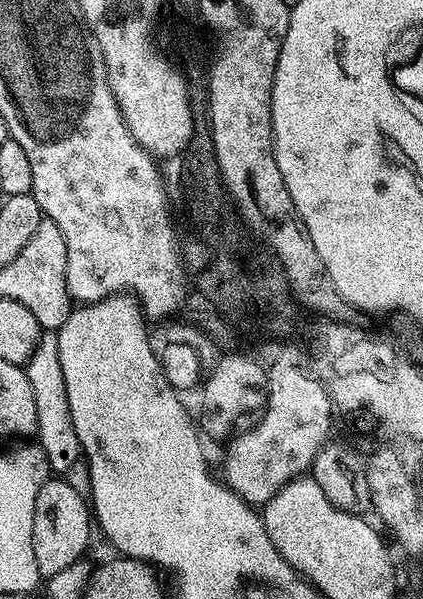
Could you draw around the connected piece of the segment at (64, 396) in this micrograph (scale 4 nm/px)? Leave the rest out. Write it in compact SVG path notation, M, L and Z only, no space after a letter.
M44 331L26 364L26 372L33 387L33 400L36 401L38 432L36 441L48 460L52 473L64 475L82 457L80 441L76 429L72 426L69 412L68 394L65 392L64 378L61 376L60 353L57 352L57 332Z

